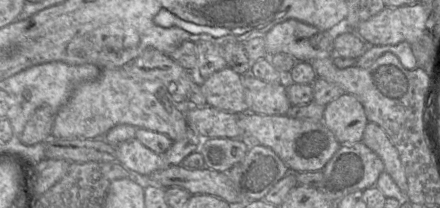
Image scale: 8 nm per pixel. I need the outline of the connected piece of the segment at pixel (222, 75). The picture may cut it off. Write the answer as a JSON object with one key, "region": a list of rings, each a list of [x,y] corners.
{"region":[[[228,66],[201,80],[201,90],[209,106],[234,114],[249,112],[242,75]]]}

